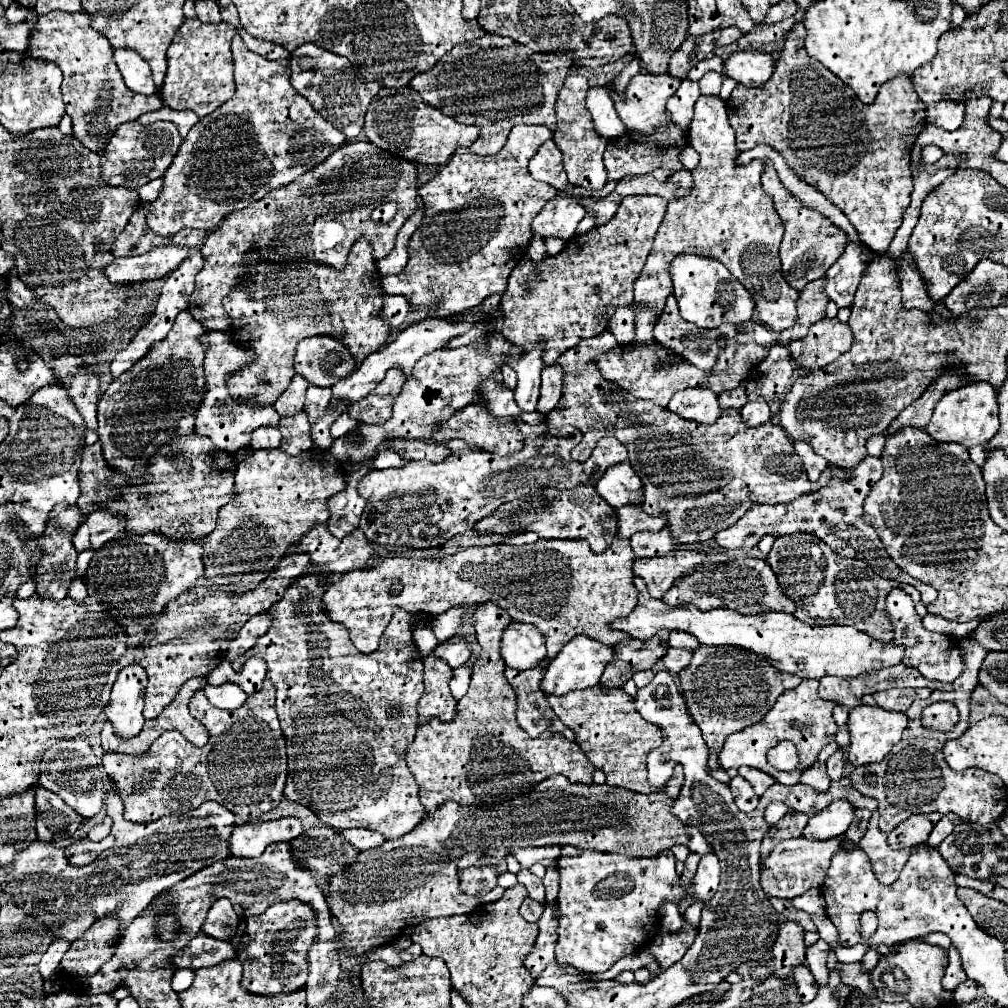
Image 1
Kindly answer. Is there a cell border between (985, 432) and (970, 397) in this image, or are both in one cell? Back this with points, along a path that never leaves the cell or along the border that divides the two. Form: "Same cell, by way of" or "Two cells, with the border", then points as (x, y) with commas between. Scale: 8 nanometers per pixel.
Same cell, by way of (988, 426), (976, 413)

